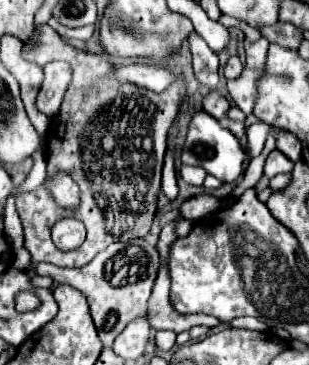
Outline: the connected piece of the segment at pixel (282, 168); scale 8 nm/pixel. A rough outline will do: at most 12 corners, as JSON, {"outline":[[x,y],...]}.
{"outline":[[279,150],[265,160],[265,176],[291,174],[293,162]]}

